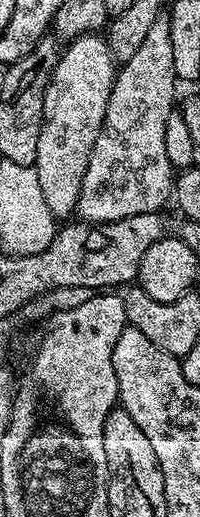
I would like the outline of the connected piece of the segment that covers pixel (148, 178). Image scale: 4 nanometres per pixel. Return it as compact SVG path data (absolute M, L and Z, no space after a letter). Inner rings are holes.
M160 16L152 23L150 31L148 31L146 35L146 39L140 43L139 50L126 62L121 63L120 69L115 73L114 86L110 90L108 104L104 112L102 131L100 132L100 136L96 136L96 144L92 148L92 156L88 160L88 172L84 172L84 184L80 188L80 200L78 201L76 214L81 221L111 222L112 220L124 220L128 216L153 214L161 211L163 209L161 206L164 205L166 201L171 201L176 171L174 167L170 165L168 152L164 148L164 124L176 106L176 98L174 102L174 86L176 87L176 79L174 76L174 69L172 68L172 28L170 27L169 17Z

